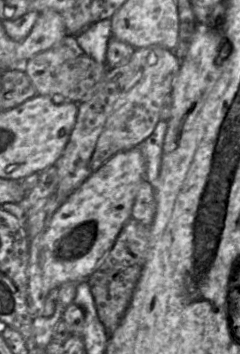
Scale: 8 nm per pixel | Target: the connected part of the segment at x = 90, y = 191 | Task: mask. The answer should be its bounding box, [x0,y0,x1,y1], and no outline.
[28,147,145,316]

